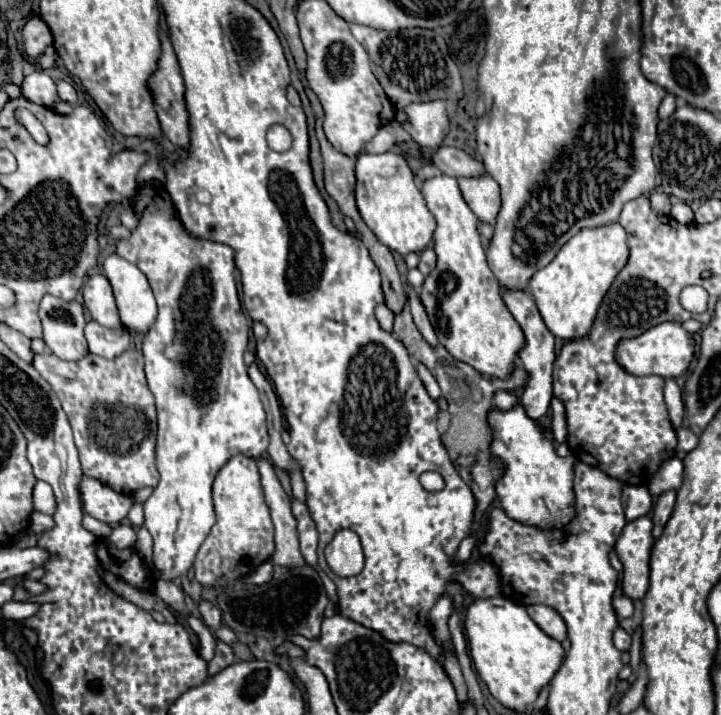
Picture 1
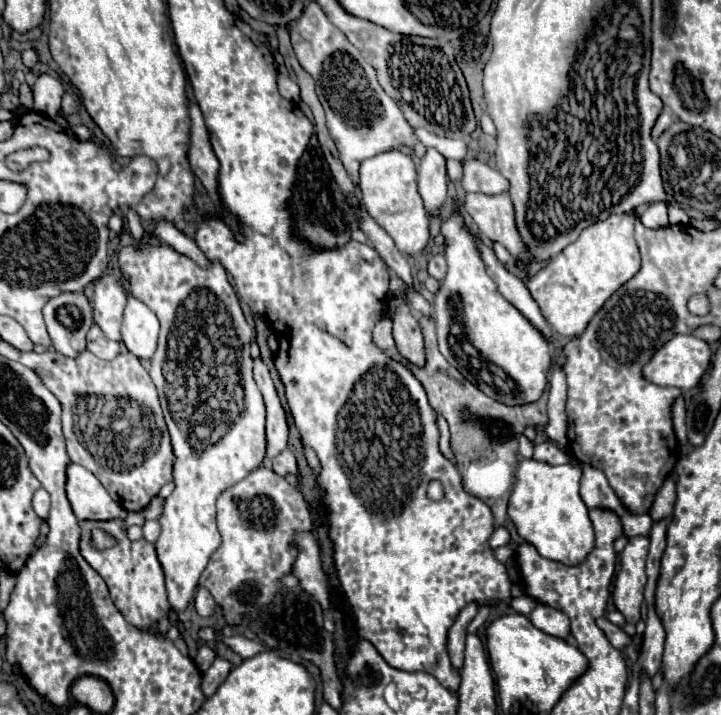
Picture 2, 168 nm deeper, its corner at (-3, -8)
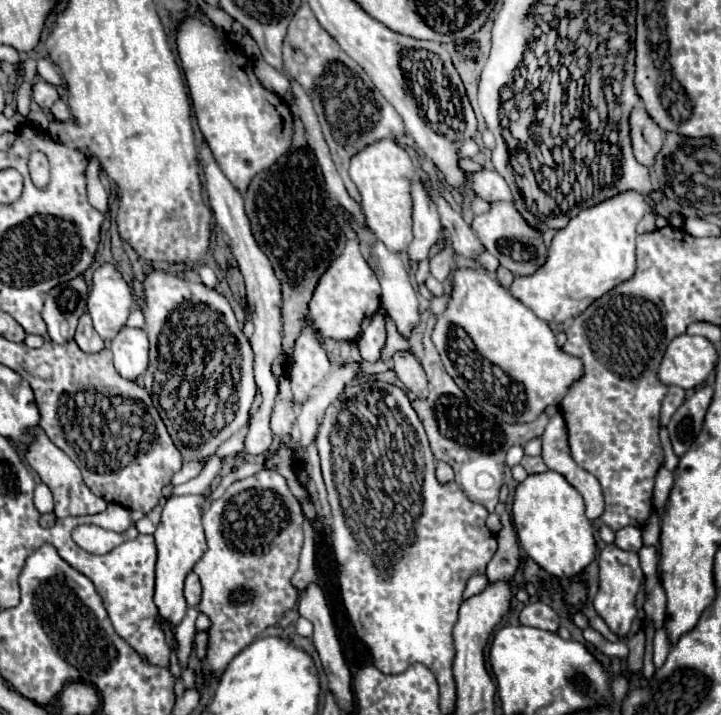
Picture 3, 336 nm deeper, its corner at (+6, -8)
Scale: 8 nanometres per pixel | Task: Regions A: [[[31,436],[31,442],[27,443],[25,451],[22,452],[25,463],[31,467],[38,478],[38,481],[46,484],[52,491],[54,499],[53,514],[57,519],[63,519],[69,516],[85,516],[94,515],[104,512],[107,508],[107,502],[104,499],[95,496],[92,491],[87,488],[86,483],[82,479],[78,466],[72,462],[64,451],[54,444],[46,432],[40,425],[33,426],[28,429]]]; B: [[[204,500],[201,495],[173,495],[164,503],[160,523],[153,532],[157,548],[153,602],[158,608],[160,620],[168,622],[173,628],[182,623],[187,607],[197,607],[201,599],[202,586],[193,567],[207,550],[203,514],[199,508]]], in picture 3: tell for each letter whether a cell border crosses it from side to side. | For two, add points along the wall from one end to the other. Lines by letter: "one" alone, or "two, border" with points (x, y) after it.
A: one
B: two, border (192, 571), (184, 578), (182, 588), (183, 598), (187, 606)

